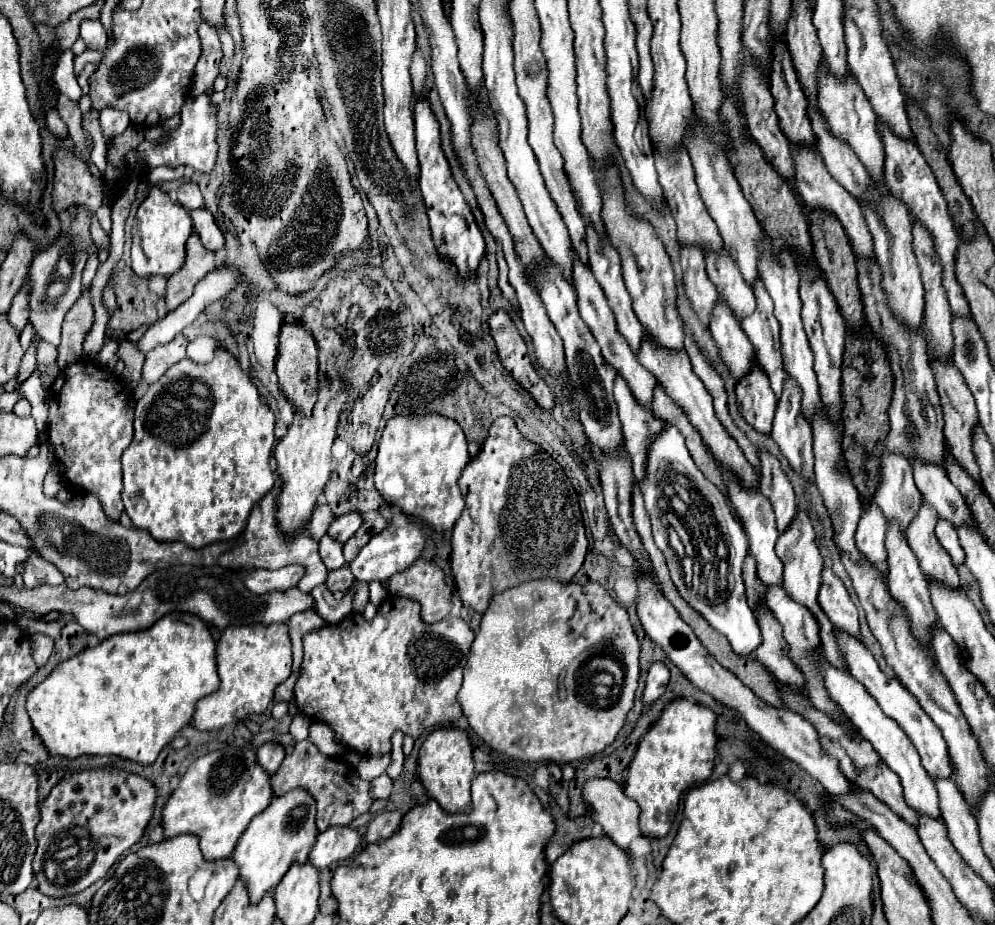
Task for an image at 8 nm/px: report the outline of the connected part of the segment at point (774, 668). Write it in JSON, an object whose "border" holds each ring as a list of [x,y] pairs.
{"border":[[[757,600],[753,606],[759,630],[763,632],[763,644],[755,650],[755,658],[771,670],[771,674],[785,684],[797,684],[803,686],[803,672],[795,668],[795,662],[789,656],[787,642],[783,640],[783,628],[779,628],[779,620],[771,616],[771,610],[763,604],[763,600]]]}

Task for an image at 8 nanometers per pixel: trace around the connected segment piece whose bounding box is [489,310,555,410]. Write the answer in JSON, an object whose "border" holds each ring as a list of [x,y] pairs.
{"border":[[[497,310],[489,318],[489,328],[497,344],[497,354],[501,358],[501,364],[527,392],[533,394],[533,398],[537,400],[541,408],[545,410],[553,408],[553,402],[555,402],[553,390],[545,384],[545,380],[533,368],[531,358],[527,354],[527,344],[521,338],[511,316],[505,310]]]}

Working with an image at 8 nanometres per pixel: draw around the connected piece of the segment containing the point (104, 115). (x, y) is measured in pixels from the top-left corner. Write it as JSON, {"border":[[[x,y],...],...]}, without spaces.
{"border":[[[103,108],[99,112],[99,124],[101,124],[101,130],[103,130],[103,138],[111,140],[113,136],[119,136],[119,134],[125,132],[125,128],[129,126],[129,116],[127,116],[127,112]]]}

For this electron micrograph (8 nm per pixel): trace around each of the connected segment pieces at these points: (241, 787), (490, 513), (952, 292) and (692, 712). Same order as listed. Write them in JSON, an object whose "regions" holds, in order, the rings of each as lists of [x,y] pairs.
{"regions":[[[[249,748],[215,750],[195,760],[183,774],[179,786],[169,796],[163,810],[165,838],[195,834],[201,842],[205,860],[229,858],[247,824],[273,800],[271,776],[263,772]]],[[[499,416],[491,424],[489,436],[481,444],[479,454],[463,468],[459,488],[465,496],[465,510],[453,528],[451,570],[463,604],[483,614],[493,596],[523,582],[545,578],[571,582],[587,554],[587,538],[577,492],[563,468],[541,446],[527,440],[511,416]]],[[[877,120],[877,128],[879,128],[879,136],[883,140],[883,148],[885,148],[885,160],[883,162],[885,162],[887,188],[889,188],[889,192],[901,196],[901,200],[907,202],[911,216],[915,220],[923,222],[925,228],[931,232],[935,246],[937,246],[937,252],[939,252],[941,262],[943,262],[943,284],[945,284],[947,294],[949,294],[951,310],[953,310],[953,314],[969,316],[967,300],[961,292],[961,286],[955,280],[955,270],[953,270],[953,256],[957,250],[957,230],[955,230],[955,224],[951,220],[951,214],[947,212],[947,204],[945,204],[943,194],[937,186],[937,180],[935,180],[929,164],[925,162],[923,154],[917,150],[917,146],[911,140],[899,140],[899,136],[895,136],[891,130],[887,130],[887,126],[881,120]]],[[[677,698],[661,712],[659,720],[641,738],[637,754],[629,764],[625,794],[641,808],[639,822],[645,836],[666,836],[675,820],[685,788],[691,788],[693,784],[703,782],[711,776],[717,756],[715,722],[717,716],[713,714],[713,710],[697,702]]]]}

